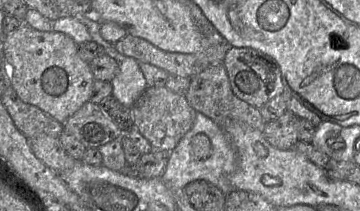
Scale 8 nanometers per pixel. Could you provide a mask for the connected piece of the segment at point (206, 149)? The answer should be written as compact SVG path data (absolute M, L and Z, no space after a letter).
M197 112L192 128L168 153L168 163L161 179L169 190L184 189L193 181L204 180L228 194L235 190L230 184L229 177L235 171L236 163L235 149L223 127L206 115Z

